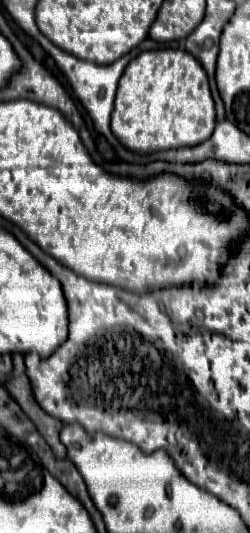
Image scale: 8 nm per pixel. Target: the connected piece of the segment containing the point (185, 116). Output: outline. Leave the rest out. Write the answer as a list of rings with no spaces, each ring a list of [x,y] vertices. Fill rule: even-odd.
[[[160,49],[140,53],[124,69],[110,127],[126,149],[146,155],[204,143],[214,131],[214,117],[208,77],[200,63],[184,49]]]

